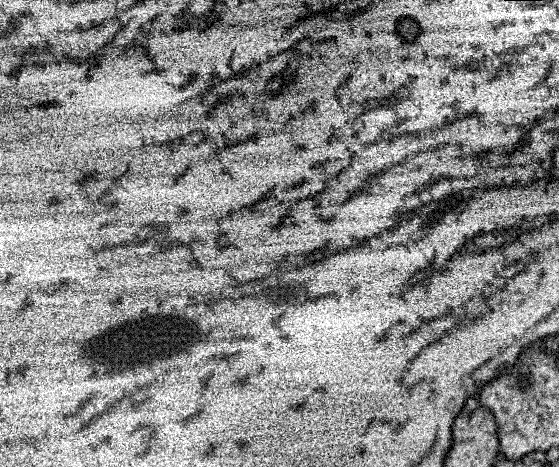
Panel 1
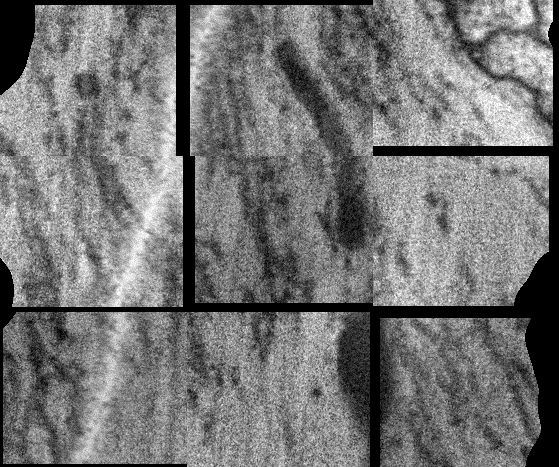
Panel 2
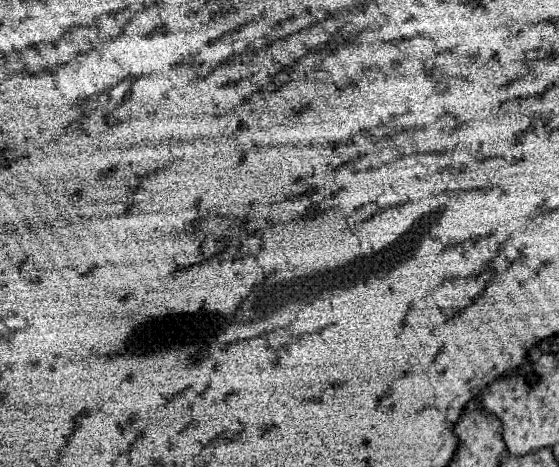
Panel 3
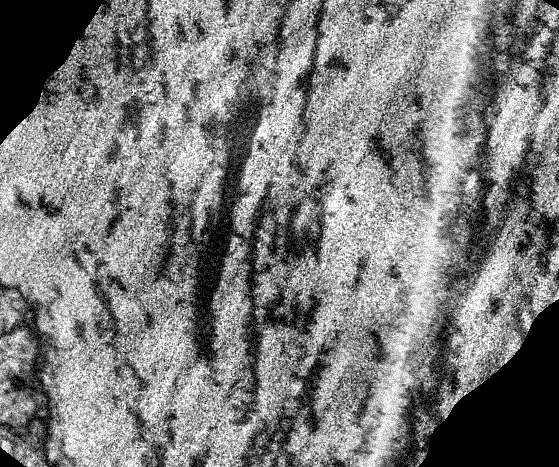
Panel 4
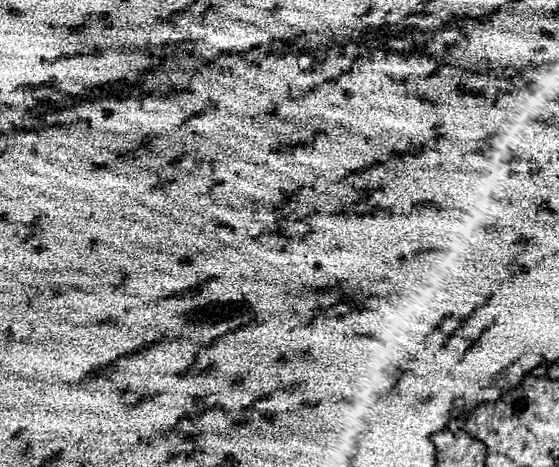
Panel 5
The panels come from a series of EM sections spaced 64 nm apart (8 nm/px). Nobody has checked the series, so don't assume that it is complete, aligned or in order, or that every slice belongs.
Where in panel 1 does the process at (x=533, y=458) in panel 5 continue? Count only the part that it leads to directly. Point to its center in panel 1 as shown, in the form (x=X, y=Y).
(x=535, y=405)

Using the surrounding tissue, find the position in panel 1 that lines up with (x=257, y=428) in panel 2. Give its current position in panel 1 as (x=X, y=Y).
(x=75, y=246)

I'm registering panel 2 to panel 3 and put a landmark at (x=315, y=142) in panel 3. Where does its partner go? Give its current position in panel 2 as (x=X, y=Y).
(x=205, y=164)

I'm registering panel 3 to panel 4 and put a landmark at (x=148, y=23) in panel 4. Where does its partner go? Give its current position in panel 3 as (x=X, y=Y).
(x=160, y=458)

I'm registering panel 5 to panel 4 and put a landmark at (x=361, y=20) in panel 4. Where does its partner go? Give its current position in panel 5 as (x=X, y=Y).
(x=39, y=255)

